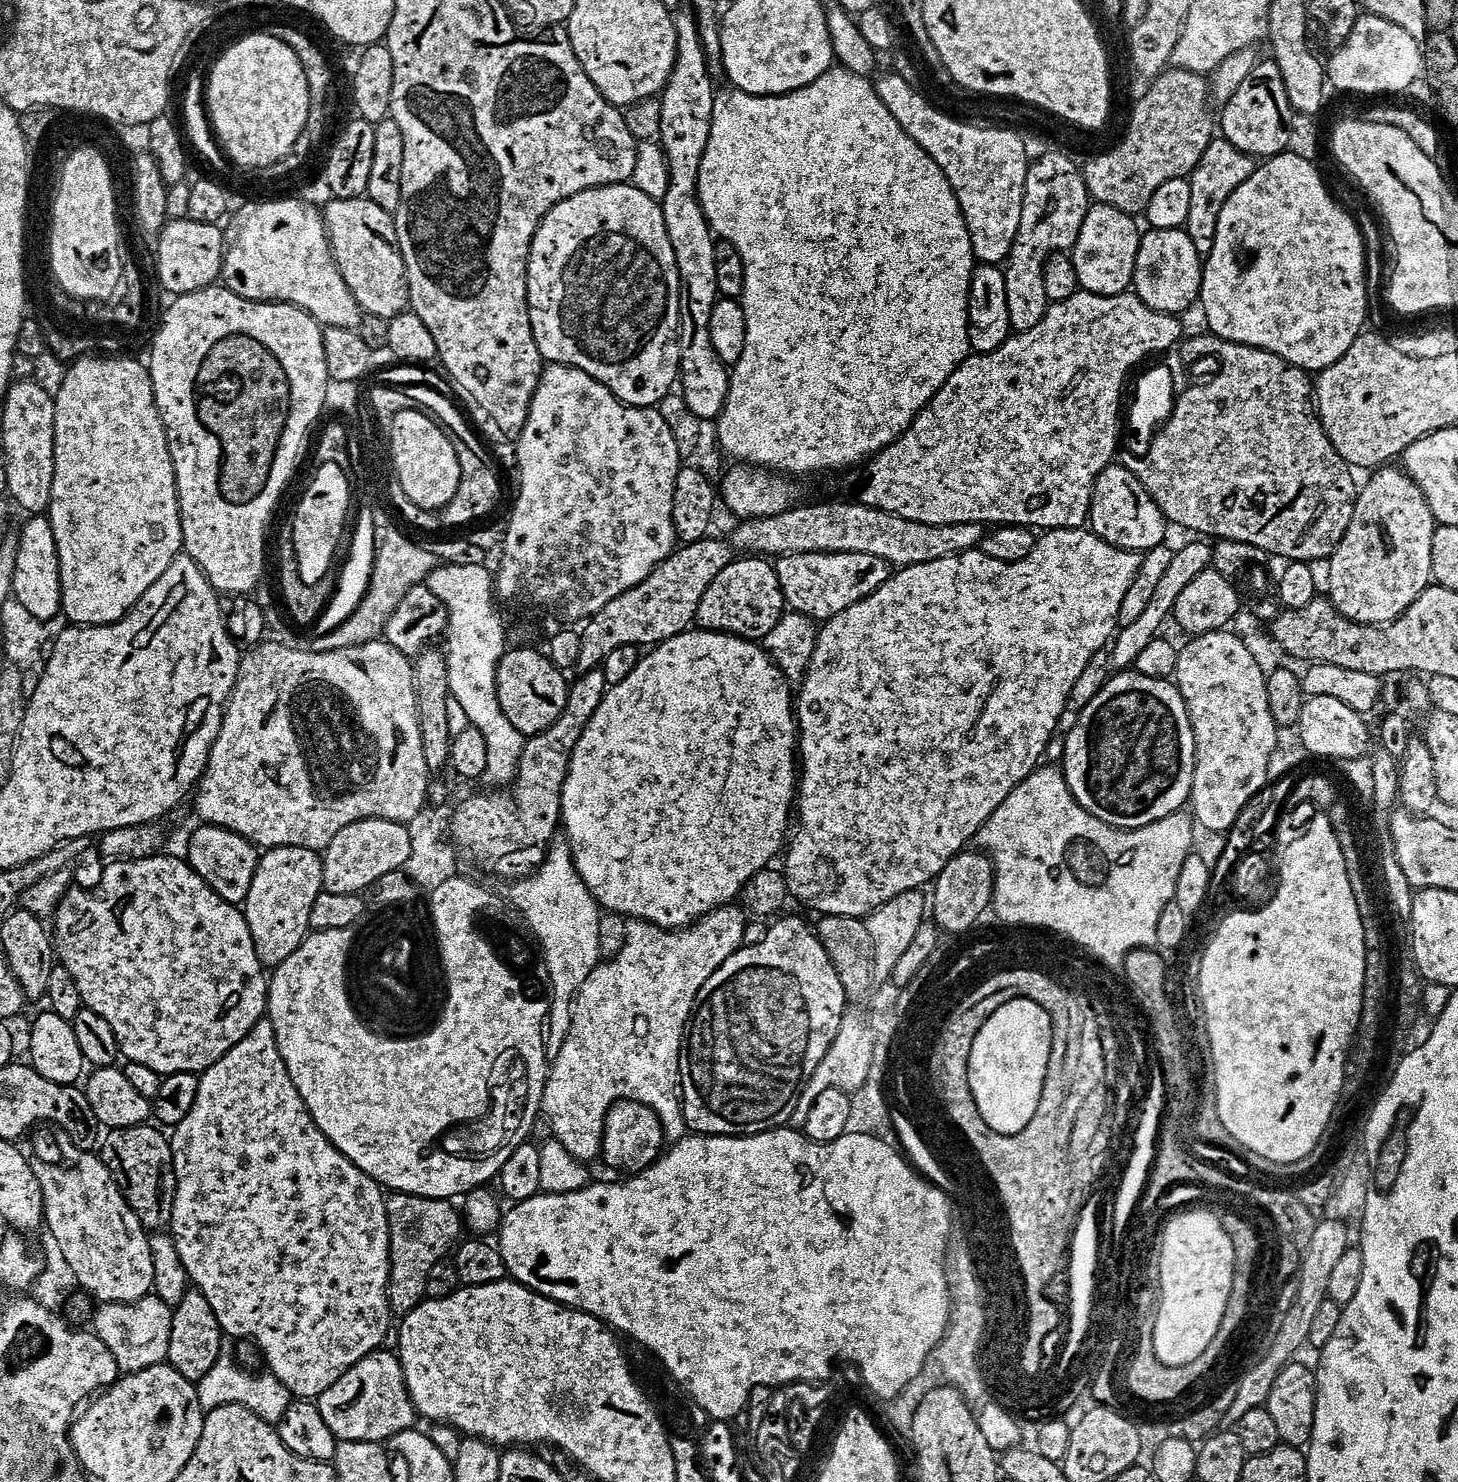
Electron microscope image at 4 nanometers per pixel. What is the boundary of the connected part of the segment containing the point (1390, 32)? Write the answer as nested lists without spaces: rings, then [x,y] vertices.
[[[1361,15],[1359,22],[1354,26],[1350,38],[1342,47],[1331,53],[1330,71],[1326,80],[1340,92],[1353,92],[1356,96],[1380,96],[1383,92],[1404,92],[1417,79],[1421,79],[1424,71],[1424,49],[1421,41],[1412,40],[1406,30],[1394,26],[1394,22],[1386,22],[1386,18],[1377,16]]]

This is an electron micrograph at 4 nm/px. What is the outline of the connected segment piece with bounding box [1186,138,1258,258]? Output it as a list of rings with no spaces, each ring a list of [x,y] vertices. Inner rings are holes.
[[[1223,138],[1213,139],[1199,160],[1190,177],[1190,214],[1186,231],[1201,257],[1206,258],[1212,253],[1222,206],[1226,206],[1230,194],[1234,194],[1234,190],[1238,190],[1238,186],[1242,186],[1246,178],[1256,173],[1257,167],[1257,161],[1253,157],[1242,154],[1232,143]]]

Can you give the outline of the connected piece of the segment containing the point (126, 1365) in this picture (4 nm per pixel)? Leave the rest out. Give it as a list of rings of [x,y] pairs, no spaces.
[[[149,1294],[132,1304],[100,1304],[97,1309],[94,1331],[99,1340],[106,1342],[106,1350],[114,1354],[121,1373],[141,1372],[167,1361],[173,1309],[166,1302]]]

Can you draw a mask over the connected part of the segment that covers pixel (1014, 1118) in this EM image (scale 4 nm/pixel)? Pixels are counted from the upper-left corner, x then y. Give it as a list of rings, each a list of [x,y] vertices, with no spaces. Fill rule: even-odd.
[[[1006,1002],[982,1026],[966,1057],[970,1090],[990,1130],[1003,1136],[1017,1136],[1030,1126],[1038,1102],[1046,1095],[1044,1083],[1052,1064],[1052,1047],[1050,1014],[1037,1002]]]

